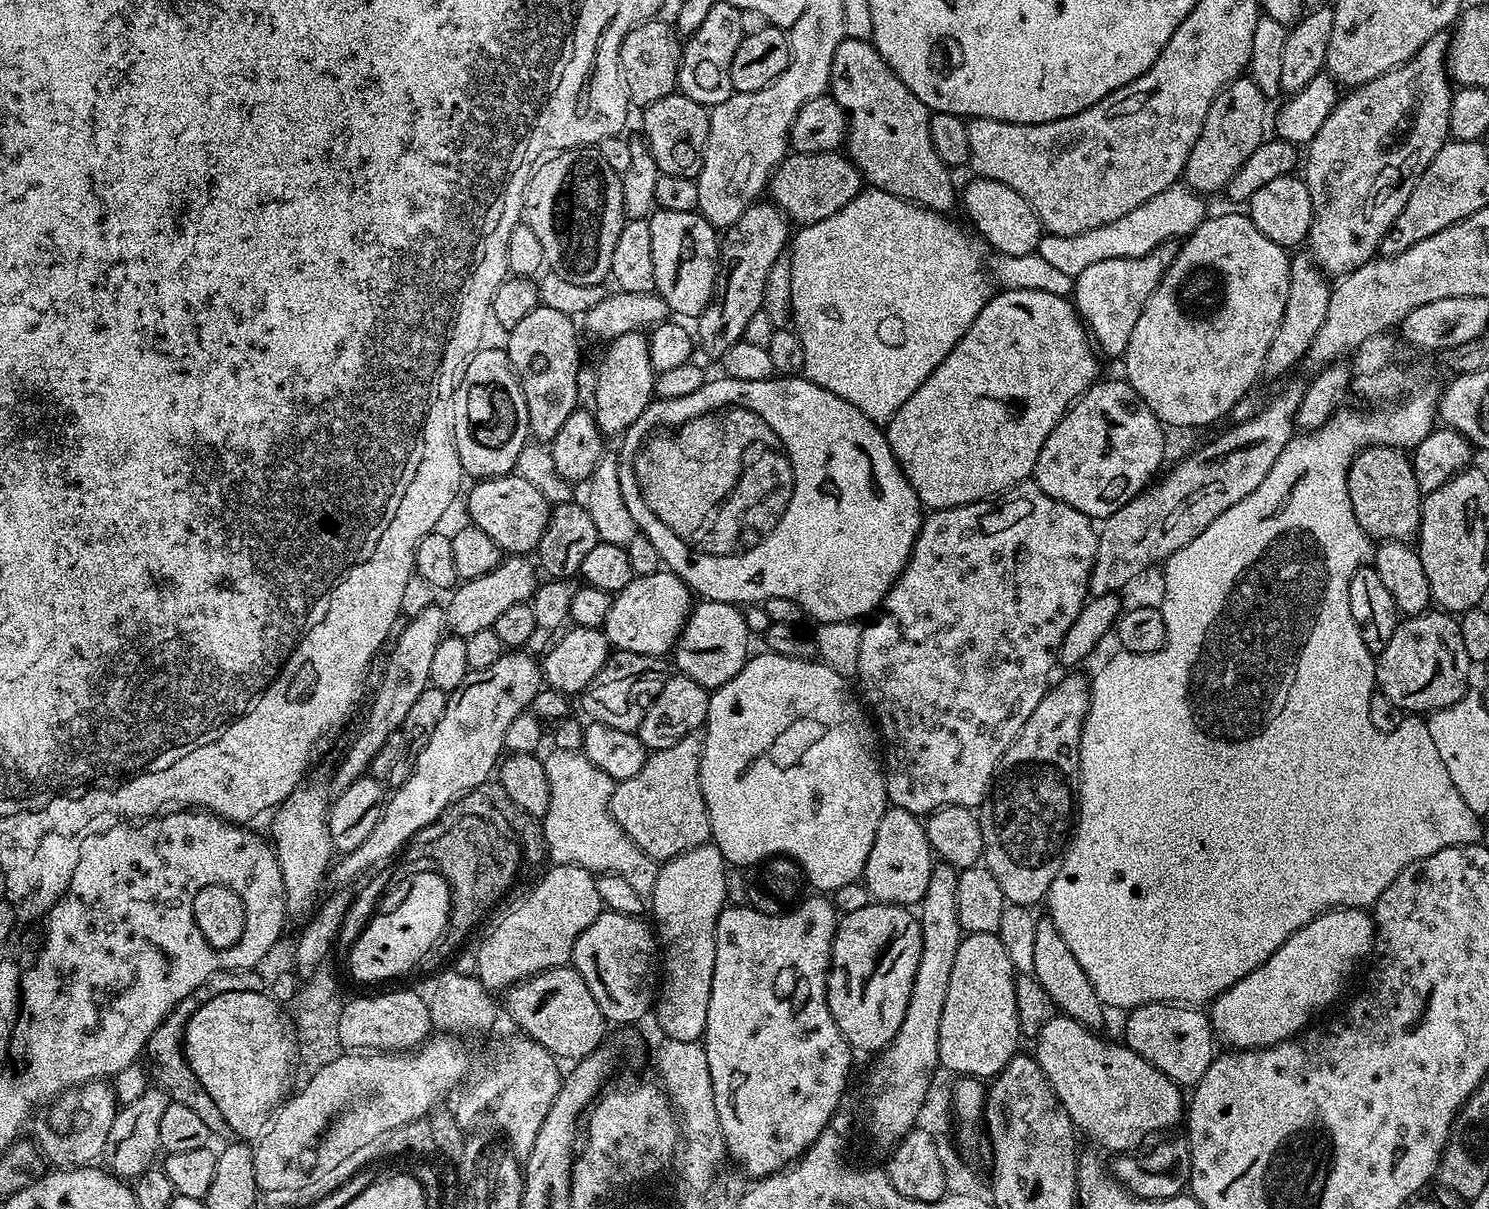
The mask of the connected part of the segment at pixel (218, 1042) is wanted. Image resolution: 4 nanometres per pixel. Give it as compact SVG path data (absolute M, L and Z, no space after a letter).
M267 991L218 994L218 998L210 998L188 1019L182 1033L182 1051L190 1070L230 1124L234 1137L244 1142L255 1142L264 1135L274 1113L289 1095L288 1077L298 1064L297 1029L294 1024L292 1029L287 1014L268 995Z

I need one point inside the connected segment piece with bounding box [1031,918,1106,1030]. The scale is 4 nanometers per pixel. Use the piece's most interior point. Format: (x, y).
(1056, 971)

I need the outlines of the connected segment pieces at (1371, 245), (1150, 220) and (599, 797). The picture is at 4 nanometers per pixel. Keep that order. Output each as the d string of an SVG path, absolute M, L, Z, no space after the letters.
M1447 31L1434 34L1405 64L1351 89L1344 94L1348 96L1341 95L1330 118L1322 122L1322 130L1307 144L1308 161L1305 164L1303 161L1302 179L1310 190L1314 214L1306 248L1320 271L1329 277L1348 276L1358 270L1358 266L1374 259L1385 234L1392 230L1398 214L1402 214L1402 206L1406 206L1406 198L1410 198L1418 178L1449 139L1450 102L1454 91L1446 63L1449 47Z
M1177 182L1171 184L1166 190L1162 190L1162 194L1154 194L1154 198L1142 202L1142 206L1130 210L1130 214L1122 214L1122 218L1118 218L1114 222L1106 222L1106 226L1094 226L1094 230L1086 230L1082 234L1073 236L1041 235L1035 253L1044 261L1050 262L1050 266L1062 270L1065 278L1074 278L1078 274L1082 274L1082 270L1094 266L1094 262L1106 262L1106 258L1142 258L1158 246L1191 236L1192 231L1206 219L1204 200L1205 197L1201 193L1192 191L1183 182Z
M556 748L543 757L546 778L550 782L550 806L542 818L548 843L548 860L556 864L577 864L593 874L609 872L626 878L634 890L651 897L660 869L618 826L612 816L614 782L583 751Z

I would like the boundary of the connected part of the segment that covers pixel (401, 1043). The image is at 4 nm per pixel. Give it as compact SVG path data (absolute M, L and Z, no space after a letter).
M384 992L381 996L348 1000L338 1020L338 1034L345 1049L375 1050L380 1054L403 1054L415 1050L429 1039L432 1031L428 1001L416 992Z

